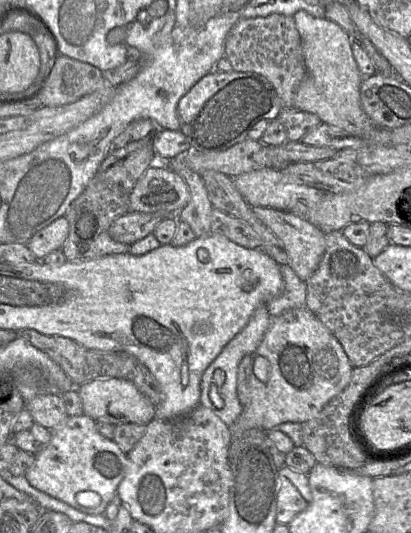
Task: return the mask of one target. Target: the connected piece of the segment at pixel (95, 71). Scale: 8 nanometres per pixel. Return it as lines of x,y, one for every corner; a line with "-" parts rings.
62,54
34,99
39,98
43,107
63,106
93,93
103,83
104,75
99,68

